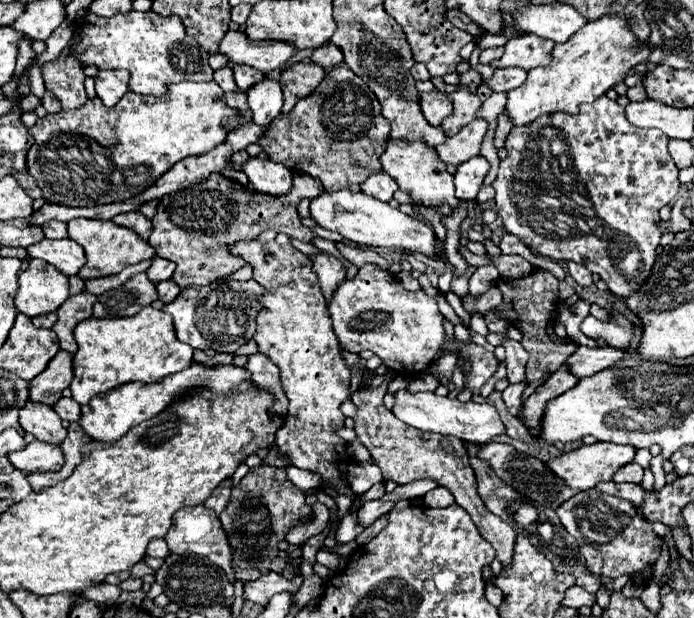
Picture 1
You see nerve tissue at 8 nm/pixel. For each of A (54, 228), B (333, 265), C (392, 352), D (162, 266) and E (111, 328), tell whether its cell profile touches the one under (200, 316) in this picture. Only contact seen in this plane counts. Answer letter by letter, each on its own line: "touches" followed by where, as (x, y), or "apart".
A: apart
B: apart
C: apart
D: apart
E: touches (174, 329)

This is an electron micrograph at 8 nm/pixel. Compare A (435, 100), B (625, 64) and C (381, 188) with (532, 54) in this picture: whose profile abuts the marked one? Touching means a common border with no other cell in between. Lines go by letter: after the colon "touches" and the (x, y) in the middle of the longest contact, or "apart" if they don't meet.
A: apart
B: touches (545, 65)
C: apart

